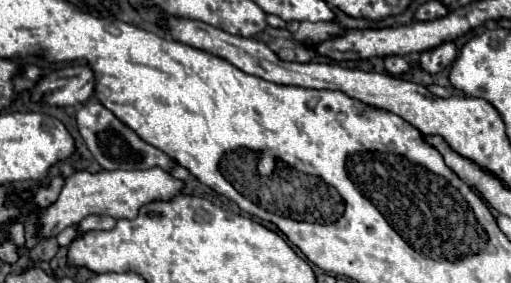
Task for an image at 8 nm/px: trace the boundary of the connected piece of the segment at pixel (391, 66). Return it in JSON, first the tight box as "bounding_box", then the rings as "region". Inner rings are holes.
{"bounding_box":[386,57,410,75],"region":[[[386,57],[386,71],[388,73],[394,73],[394,75],[400,75],[400,73],[406,73],[410,69],[408,61],[404,57]]]}

